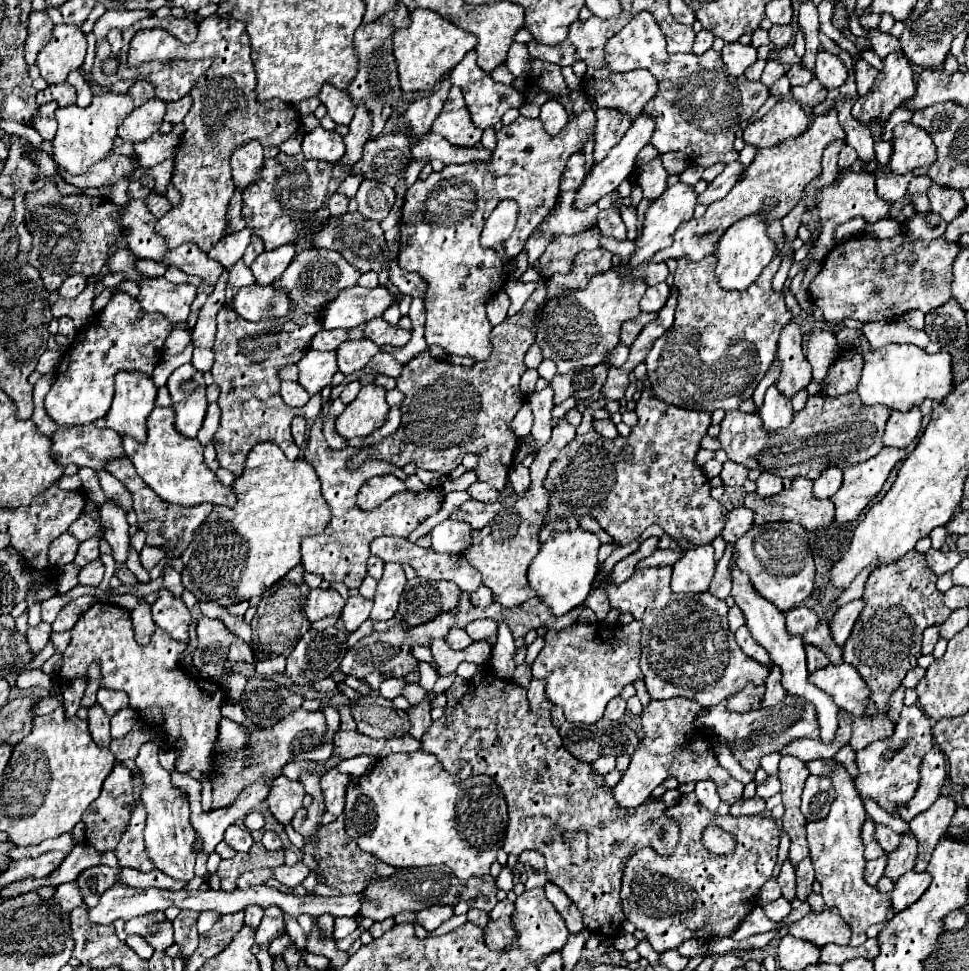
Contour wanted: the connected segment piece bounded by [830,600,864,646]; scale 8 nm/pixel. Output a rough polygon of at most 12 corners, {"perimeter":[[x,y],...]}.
{"perimeter":[[852,600],[834,612],[830,636],[844,646],[860,616],[862,600]]}

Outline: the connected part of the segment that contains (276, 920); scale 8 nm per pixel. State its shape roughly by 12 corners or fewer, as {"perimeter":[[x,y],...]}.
{"perimeter":[[268,906],[256,930],[256,944],[284,930],[284,914]]}

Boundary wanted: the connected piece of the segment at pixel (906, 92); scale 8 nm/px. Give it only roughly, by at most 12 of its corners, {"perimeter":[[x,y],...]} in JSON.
{"perimeter":[[884,58],[872,90],[852,116],[864,124],[886,118],[914,96],[910,62]]}

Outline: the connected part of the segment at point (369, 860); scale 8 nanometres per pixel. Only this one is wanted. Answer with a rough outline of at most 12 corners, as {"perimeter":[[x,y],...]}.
{"perimeter":[[342,820],[322,826],[306,852],[326,884],[360,894],[394,866],[358,850]]}

